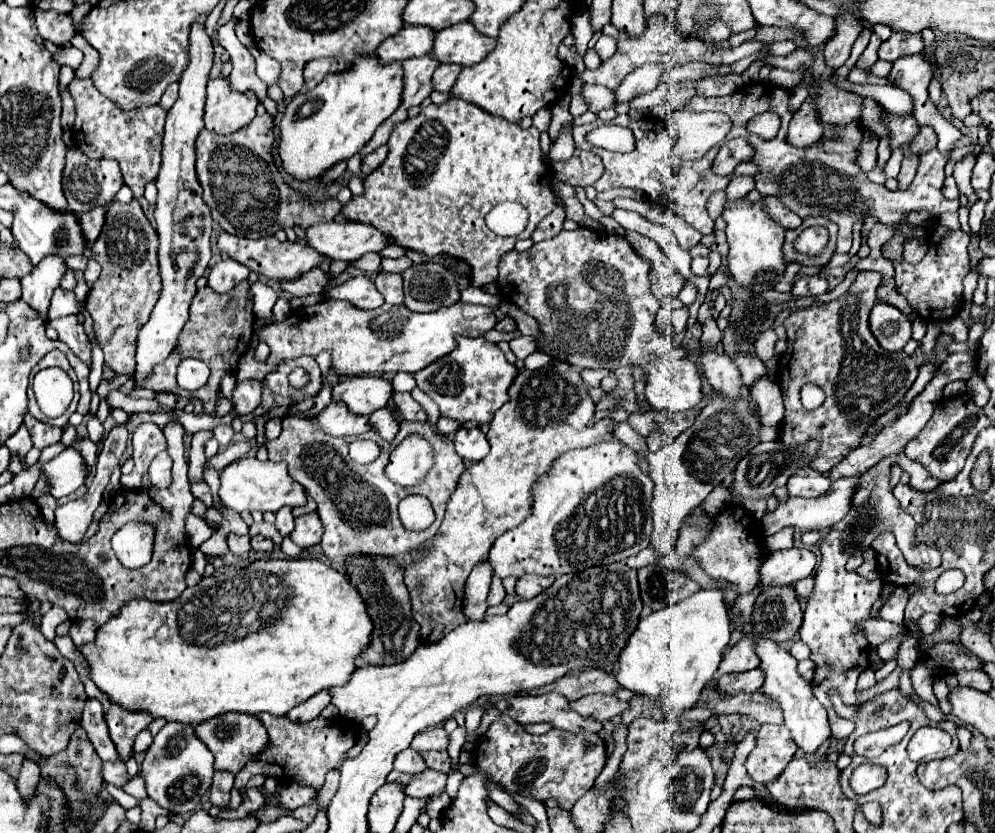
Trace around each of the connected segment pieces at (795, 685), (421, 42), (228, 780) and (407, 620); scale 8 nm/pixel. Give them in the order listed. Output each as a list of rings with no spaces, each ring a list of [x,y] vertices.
[[[760,640],[756,652],[758,652],[760,660],[762,660],[760,668],[766,674],[766,680],[764,680],[762,690],[768,696],[774,696],[774,698],[780,700],[780,706],[782,706],[782,712],[784,712],[784,726],[792,732],[792,740],[806,754],[808,752],[816,752],[830,738],[830,726],[828,726],[828,718],[826,718],[824,706],[812,694],[810,682],[806,682],[796,672],[796,664],[798,662],[792,658],[792,654],[788,650],[784,650],[782,646],[776,646],[772,640]]]
[[[404,26],[398,34],[386,38],[378,48],[376,56],[382,62],[394,62],[394,60],[406,60],[412,56],[424,56],[432,50],[436,32],[426,26]]]
[[[216,772],[214,782],[212,782],[212,794],[210,800],[216,806],[226,806],[230,800],[230,790],[234,786],[234,776],[232,772]]]
[[[354,560],[354,564],[348,566],[346,572],[364,596],[368,612],[374,620],[372,644],[364,650],[362,660],[374,666],[400,664],[408,660],[420,644],[420,624],[412,616],[408,588],[404,586],[402,570],[398,568],[398,564],[394,560]]]

